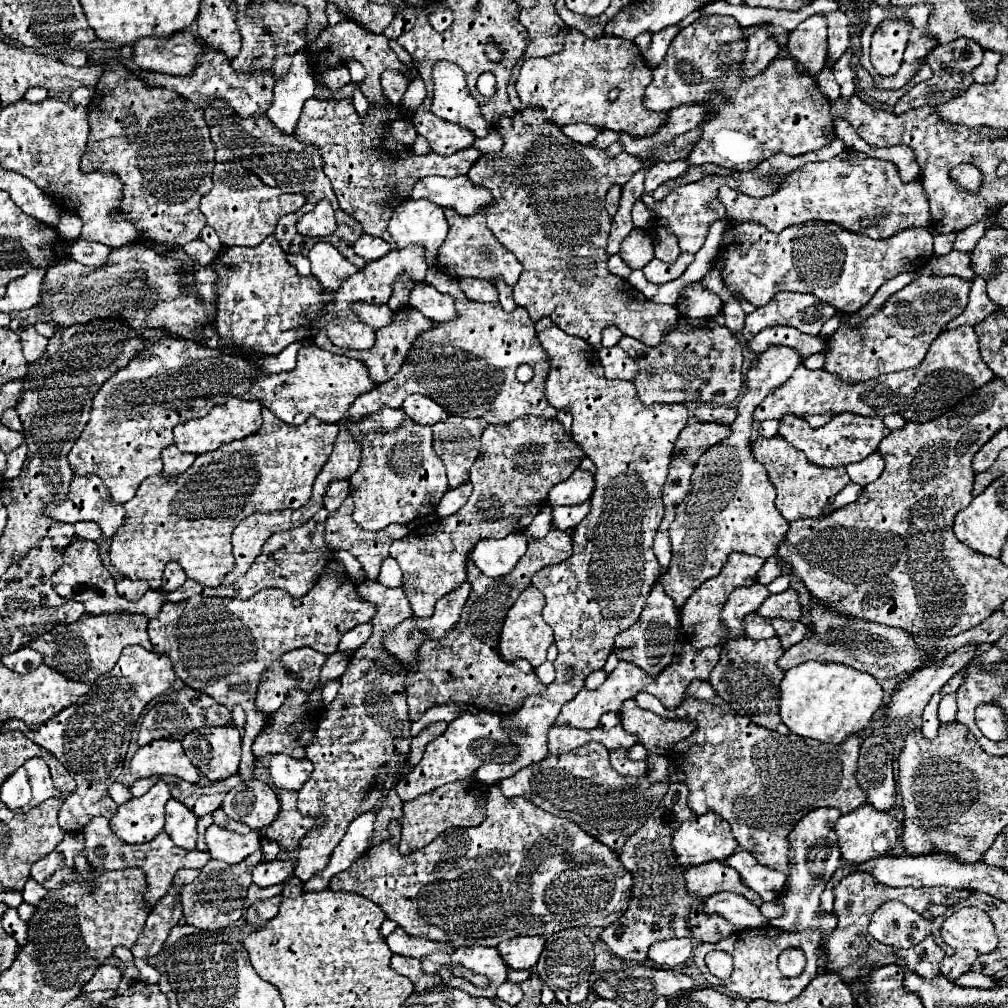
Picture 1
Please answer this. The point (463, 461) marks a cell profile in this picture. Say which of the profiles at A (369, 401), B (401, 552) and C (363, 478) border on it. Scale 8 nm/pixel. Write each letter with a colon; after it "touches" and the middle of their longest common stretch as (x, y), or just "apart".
A: touches (470, 417)
B: touches (478, 452)
C: touches (439, 457)

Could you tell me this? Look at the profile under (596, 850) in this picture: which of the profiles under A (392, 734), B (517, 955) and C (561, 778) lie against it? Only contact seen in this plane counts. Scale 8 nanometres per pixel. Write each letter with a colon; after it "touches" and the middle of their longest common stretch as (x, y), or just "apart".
A: touches (389, 832)
B: touches (520, 936)
C: touches (558, 816)

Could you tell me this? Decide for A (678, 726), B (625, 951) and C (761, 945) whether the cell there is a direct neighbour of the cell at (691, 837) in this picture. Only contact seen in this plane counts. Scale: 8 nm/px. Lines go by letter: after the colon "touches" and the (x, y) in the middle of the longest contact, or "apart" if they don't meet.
A: apart
B: touches (671, 843)
C: apart

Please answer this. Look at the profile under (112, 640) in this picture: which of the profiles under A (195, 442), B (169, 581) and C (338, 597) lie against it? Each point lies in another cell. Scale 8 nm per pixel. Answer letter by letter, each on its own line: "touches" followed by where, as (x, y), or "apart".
A: apart
B: apart
C: touches (148, 635)

